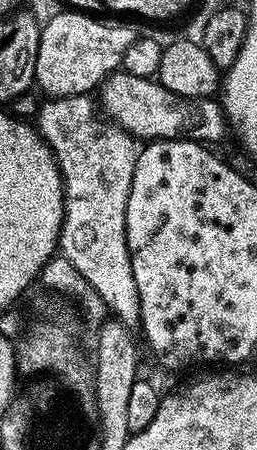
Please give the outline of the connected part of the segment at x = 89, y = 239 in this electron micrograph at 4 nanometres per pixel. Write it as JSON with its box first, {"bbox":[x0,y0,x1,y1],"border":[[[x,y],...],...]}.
{"bbox":[35,96,141,330],"border":[[[92,96],[55,97],[44,103],[37,113],[35,128],[53,148],[57,166],[61,168],[61,180],[65,182],[60,256],[68,259],[71,267],[91,283],[116,320],[136,330],[141,324],[141,308],[127,247],[127,195],[135,175],[138,142],[99,111],[98,102]]]}

